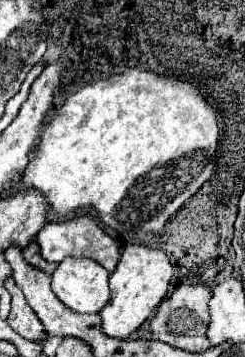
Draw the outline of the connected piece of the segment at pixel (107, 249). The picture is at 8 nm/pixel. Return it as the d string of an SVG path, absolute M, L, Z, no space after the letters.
M92 214L74 216L70 220L62 220L62 222L48 222L38 232L38 246L40 246L40 254L50 262L60 262L66 256L74 256L74 258L84 256L84 258L92 258L92 260L100 262L104 268L108 268L108 272L112 272L116 268L118 258L120 258L120 244L100 228L100 224L96 222L96 218Z

